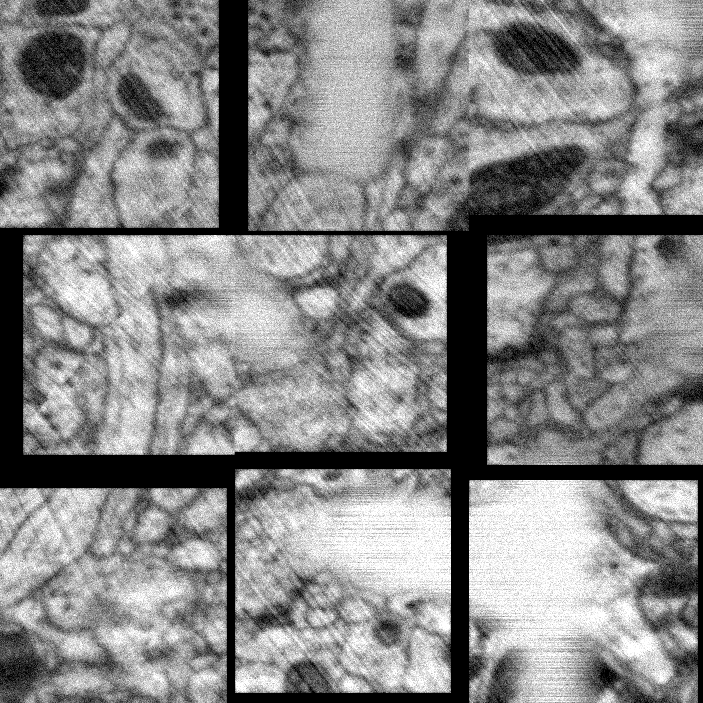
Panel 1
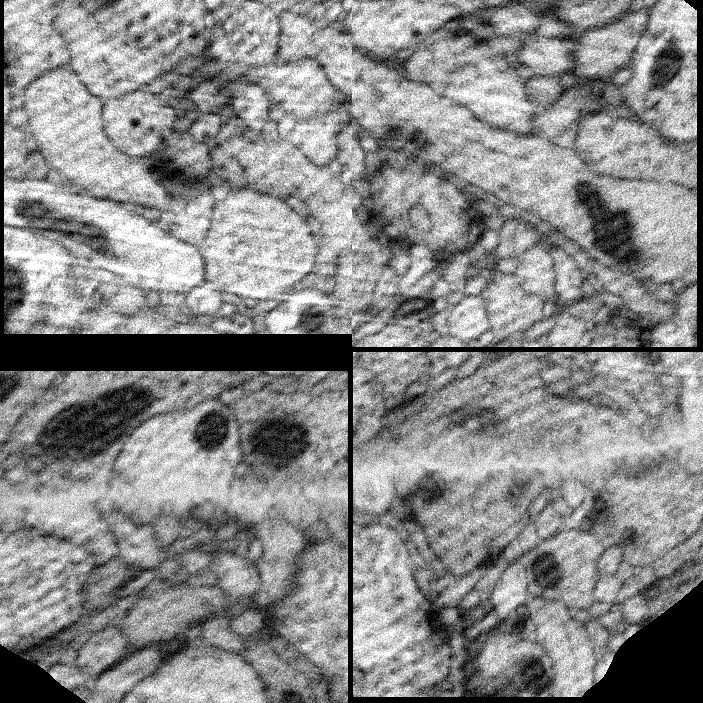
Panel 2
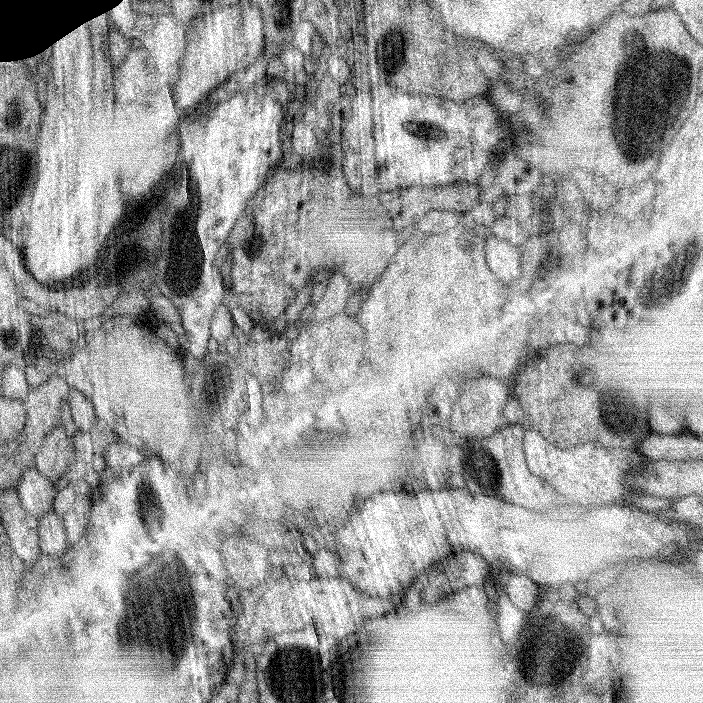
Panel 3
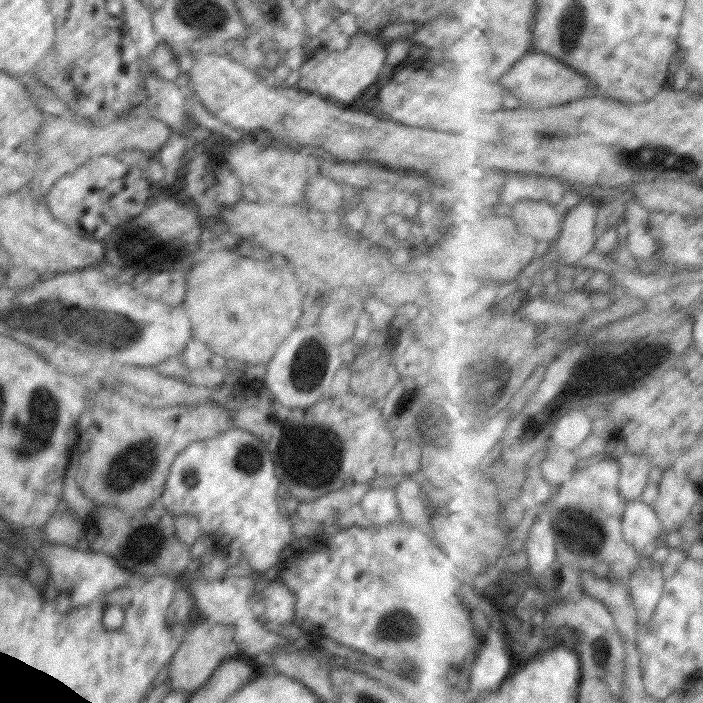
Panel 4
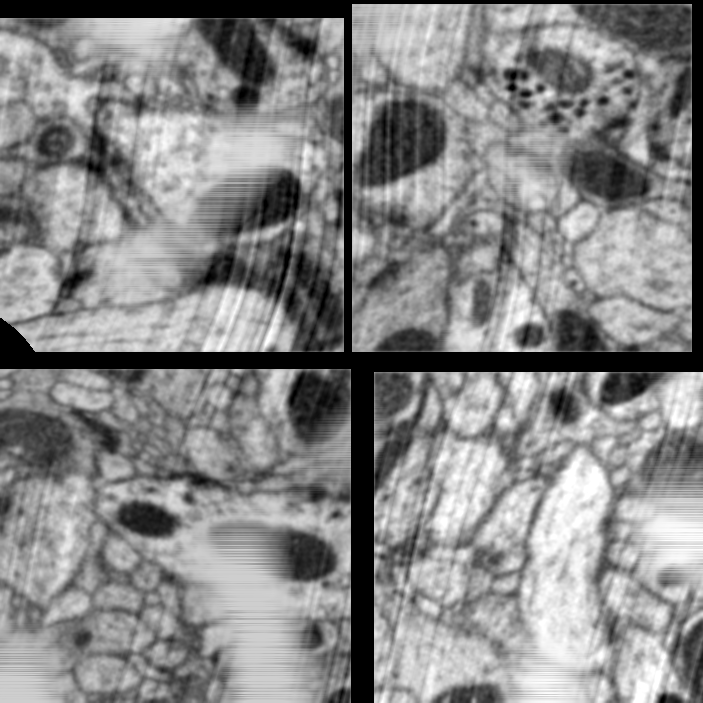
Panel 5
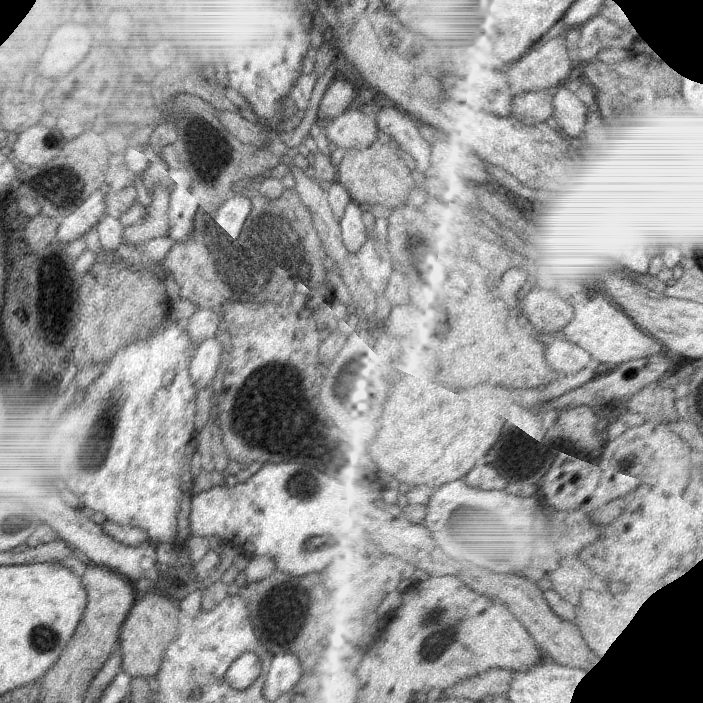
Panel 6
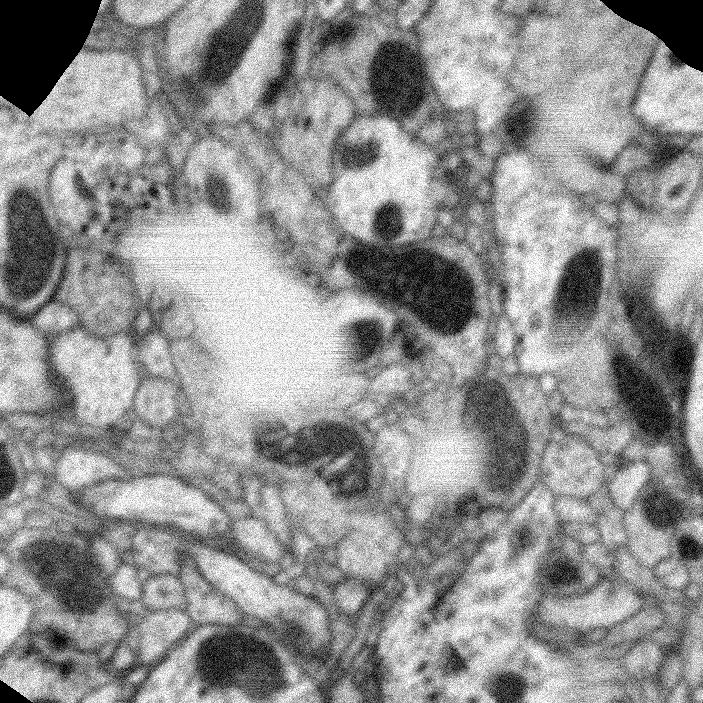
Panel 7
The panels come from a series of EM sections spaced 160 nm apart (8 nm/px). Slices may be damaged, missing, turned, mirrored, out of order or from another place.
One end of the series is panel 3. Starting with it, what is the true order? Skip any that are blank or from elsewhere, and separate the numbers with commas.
3, 5, 7, 6, 4, 2, 1

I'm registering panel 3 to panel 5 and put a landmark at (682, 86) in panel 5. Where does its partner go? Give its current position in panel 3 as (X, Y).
(610, 395)

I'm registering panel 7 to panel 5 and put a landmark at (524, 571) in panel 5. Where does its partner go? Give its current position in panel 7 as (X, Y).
(148, 468)

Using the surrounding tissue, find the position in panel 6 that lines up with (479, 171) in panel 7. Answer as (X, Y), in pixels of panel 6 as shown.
(206, 538)

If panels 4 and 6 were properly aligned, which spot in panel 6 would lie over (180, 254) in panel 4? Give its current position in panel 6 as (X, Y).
(516, 440)

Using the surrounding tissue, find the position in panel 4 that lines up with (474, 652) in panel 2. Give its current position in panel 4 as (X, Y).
(523, 628)

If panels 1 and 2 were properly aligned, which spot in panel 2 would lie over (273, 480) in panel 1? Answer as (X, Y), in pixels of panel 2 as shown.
(483, 358)

